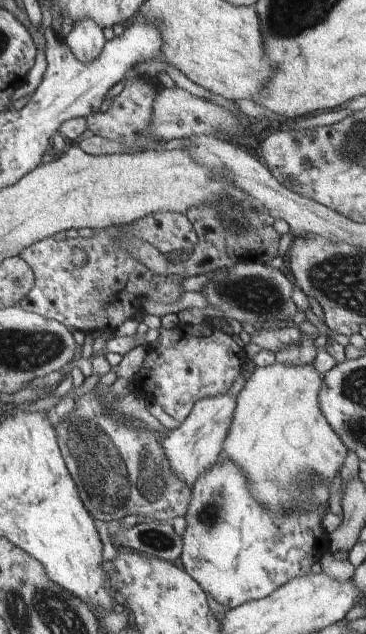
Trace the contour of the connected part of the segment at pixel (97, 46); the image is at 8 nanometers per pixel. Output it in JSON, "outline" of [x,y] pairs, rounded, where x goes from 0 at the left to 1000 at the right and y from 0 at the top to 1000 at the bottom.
{"outline":[[[230,28],[199,39],[194,50],[175,60],[175,65],[208,93],[243,98],[279,84],[292,66],[279,47],[265,36]]]}

